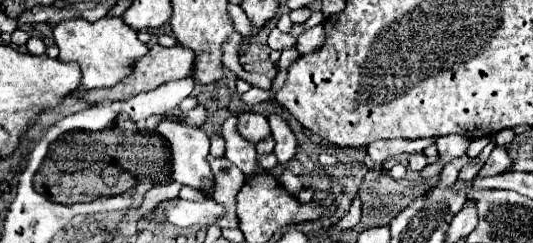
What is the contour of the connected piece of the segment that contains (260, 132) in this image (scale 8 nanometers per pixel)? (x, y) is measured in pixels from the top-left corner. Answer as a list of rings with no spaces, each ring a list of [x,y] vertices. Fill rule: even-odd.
[[[244,111],[238,115],[238,131],[242,137],[258,143],[260,139],[266,139],[270,135],[270,125],[260,113]]]

